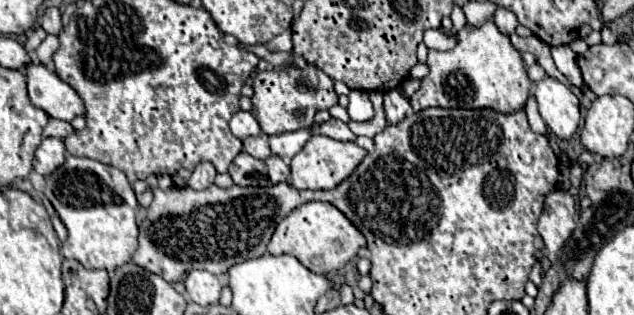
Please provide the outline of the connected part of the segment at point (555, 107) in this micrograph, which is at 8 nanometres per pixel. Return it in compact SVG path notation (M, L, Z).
M546 76L534 84L534 98L542 120L558 138L568 140L576 134L582 118L580 102L568 86L552 76Z

